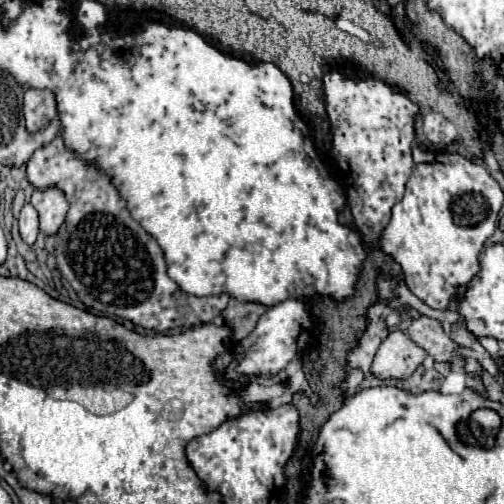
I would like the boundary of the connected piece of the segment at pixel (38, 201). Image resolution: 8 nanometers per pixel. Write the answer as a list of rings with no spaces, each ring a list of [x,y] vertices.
[[[49,186],[45,188],[45,192],[35,190],[31,196],[31,204],[39,212],[41,232],[45,234],[55,234],[69,212],[69,202],[65,198],[65,192],[57,186]]]

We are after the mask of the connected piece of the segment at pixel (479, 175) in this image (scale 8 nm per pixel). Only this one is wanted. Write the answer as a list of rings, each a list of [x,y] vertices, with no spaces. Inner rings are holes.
[[[443,154],[437,162],[421,162],[413,166],[405,196],[393,206],[391,222],[383,228],[377,248],[401,266],[405,282],[417,298],[435,310],[445,310],[453,300],[459,300],[459,296],[467,292],[471,280],[479,272],[479,254],[485,240],[495,232],[501,204],[503,192],[487,168],[463,158],[461,154]]]

